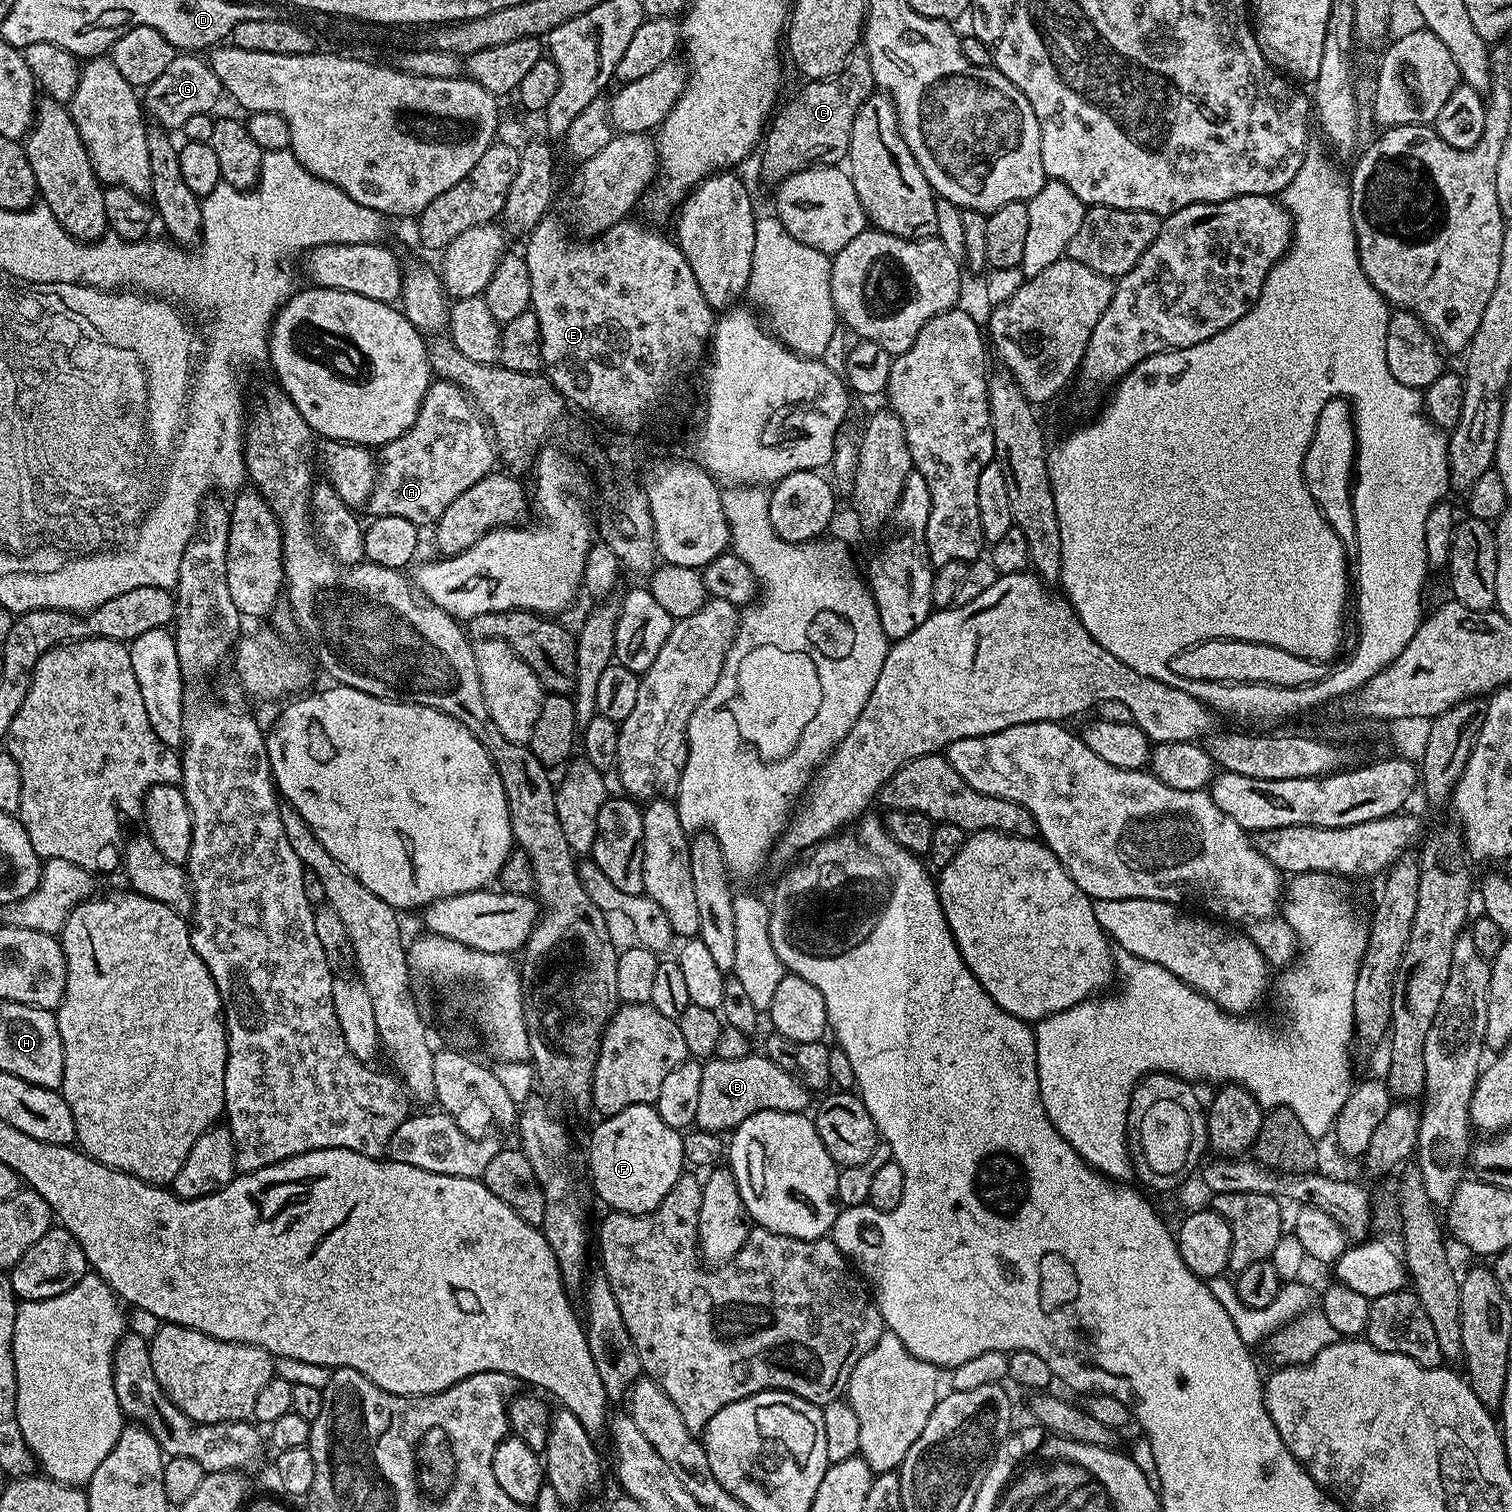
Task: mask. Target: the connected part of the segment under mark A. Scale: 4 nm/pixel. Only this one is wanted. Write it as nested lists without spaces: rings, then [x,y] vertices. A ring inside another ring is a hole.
[[[433,379],[418,418],[406,434],[378,452],[376,485],[366,505],[373,517],[398,515],[417,526],[435,525],[443,511],[498,464],[491,431],[468,394],[449,380]]]

